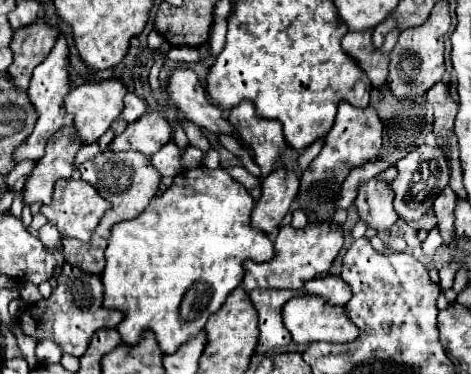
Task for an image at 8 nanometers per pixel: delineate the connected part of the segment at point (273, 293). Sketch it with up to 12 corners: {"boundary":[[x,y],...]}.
{"boundary":[[252,290],[256,354],[292,342],[280,310],[304,290]]}

